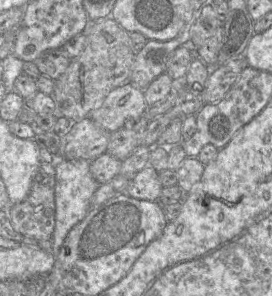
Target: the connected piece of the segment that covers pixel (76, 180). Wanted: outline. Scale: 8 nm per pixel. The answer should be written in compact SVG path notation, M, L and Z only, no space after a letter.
M53 154L51 164L55 167L55 229L52 236L52 254L56 254L68 233L80 223L92 208L92 197L99 184L90 172L90 162L85 159L66 160L59 154Z

